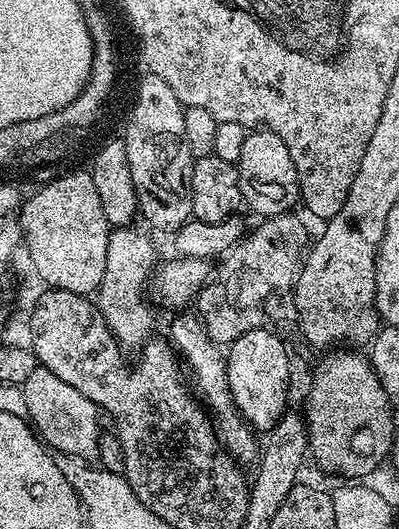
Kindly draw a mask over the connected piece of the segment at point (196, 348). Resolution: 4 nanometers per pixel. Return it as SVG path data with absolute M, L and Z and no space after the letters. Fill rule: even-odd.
M188 312L180 313L172 326L170 341L175 347L182 361L186 364L188 371L193 374L191 380L196 397L203 403L204 407L215 423L216 431L220 435L220 442L223 447L236 461L243 464L256 459L259 452L259 444L255 442L255 432L240 416L239 410L232 400L232 394L228 388L226 357L218 343L212 341L208 333L205 332L202 322L194 314Z

